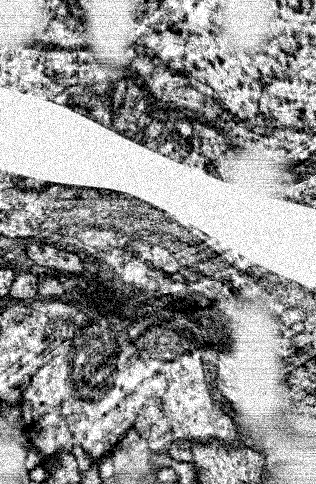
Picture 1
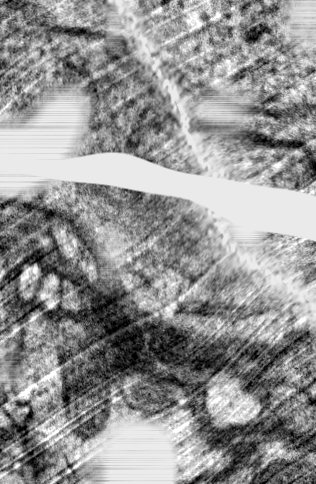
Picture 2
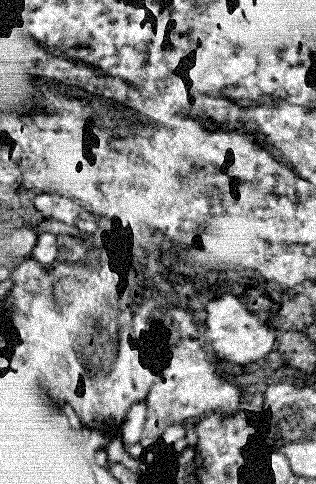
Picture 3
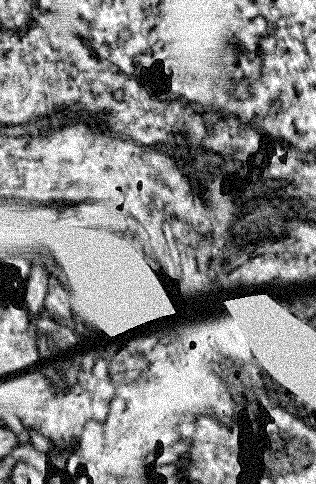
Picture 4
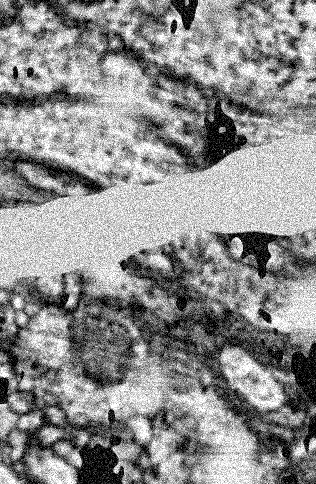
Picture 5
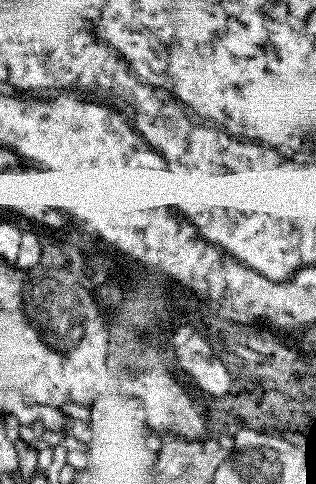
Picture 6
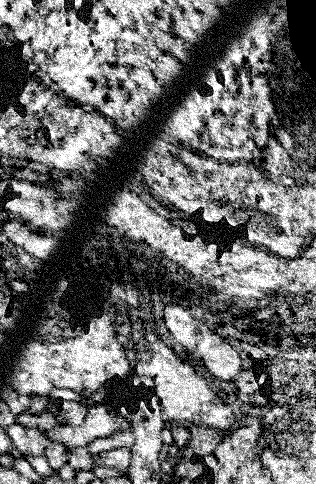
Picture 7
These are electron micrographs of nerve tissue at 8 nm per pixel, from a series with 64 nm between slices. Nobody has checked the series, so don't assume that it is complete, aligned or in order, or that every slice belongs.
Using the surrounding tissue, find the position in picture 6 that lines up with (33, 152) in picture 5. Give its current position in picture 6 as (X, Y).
(19, 147)

